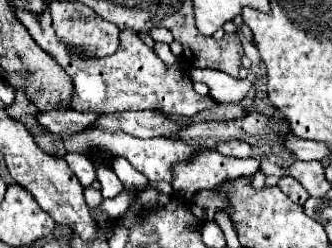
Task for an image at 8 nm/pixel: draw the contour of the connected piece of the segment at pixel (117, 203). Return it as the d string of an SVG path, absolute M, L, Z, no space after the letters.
M125 189L113 199L103 199L99 205L99 211L103 211L103 215L107 215L107 217L119 217L127 211L131 201L133 201L133 191Z

